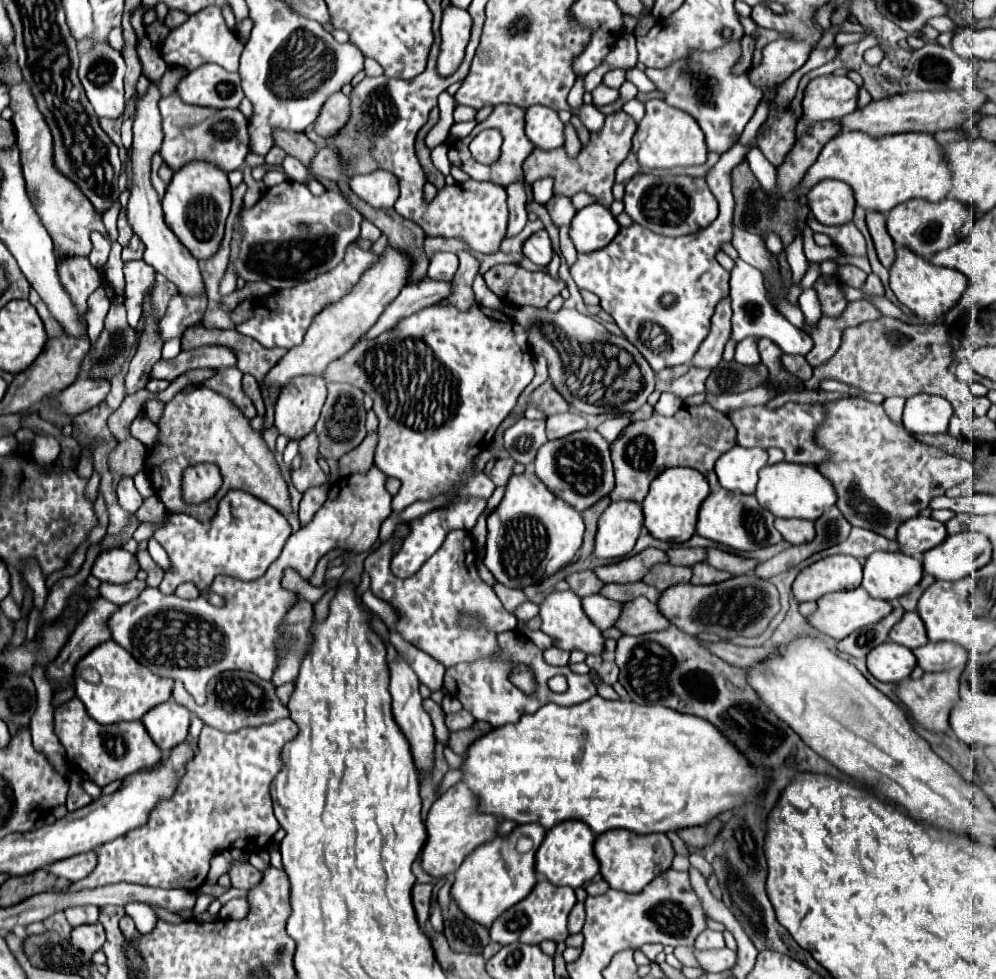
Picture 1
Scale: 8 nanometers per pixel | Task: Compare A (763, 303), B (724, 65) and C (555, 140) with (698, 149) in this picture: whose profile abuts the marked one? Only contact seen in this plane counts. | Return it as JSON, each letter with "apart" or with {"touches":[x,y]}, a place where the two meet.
{"A":"apart","B":{"touches":[694,120]},"C":"apart"}

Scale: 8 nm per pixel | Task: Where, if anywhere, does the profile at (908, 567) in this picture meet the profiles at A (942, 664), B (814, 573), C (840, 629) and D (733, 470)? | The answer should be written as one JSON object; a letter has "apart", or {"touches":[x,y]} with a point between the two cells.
{"A":"apart","B":{"touches":[861,575]},"C":{"touches":[873,596]},"D":"apart"}

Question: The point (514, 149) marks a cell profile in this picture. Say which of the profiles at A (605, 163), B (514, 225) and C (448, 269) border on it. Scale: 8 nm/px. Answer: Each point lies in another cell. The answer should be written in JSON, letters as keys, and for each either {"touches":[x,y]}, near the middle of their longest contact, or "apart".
{"A":{"touches":[524,161]},"B":{"touches":[515,182]},"C":"apart"}

